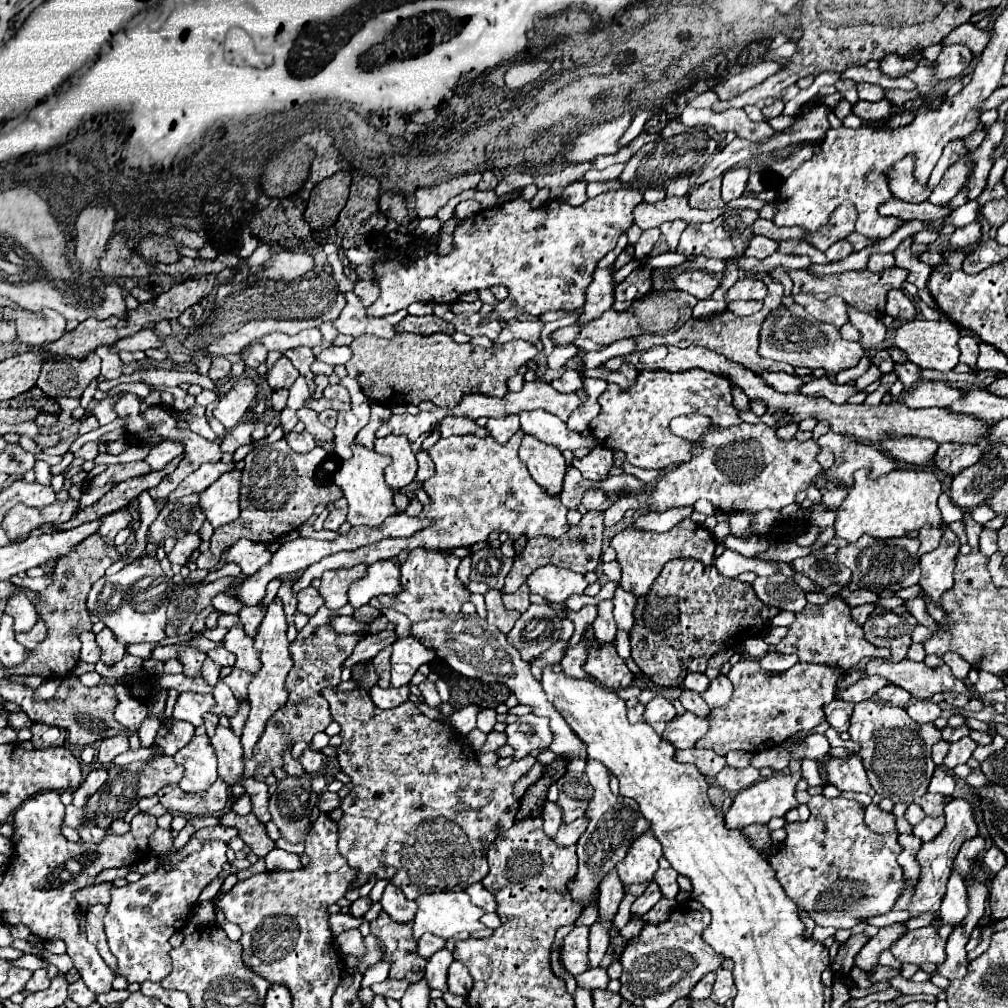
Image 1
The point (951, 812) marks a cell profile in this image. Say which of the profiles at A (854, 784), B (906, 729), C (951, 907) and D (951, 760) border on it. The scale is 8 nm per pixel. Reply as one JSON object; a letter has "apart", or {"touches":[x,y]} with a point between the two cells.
{"A":"apart","B":"apart","C":{"touches":[945,890]},"D":"apart"}

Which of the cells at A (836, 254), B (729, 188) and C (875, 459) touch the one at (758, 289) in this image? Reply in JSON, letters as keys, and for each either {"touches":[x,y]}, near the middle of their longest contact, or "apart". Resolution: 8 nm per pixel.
{"A":"apart","B":"apart","C":"apart"}

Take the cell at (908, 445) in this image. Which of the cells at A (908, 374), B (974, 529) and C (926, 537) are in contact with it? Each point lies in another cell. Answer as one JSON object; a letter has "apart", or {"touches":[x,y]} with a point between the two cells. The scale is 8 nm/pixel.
{"A":"apart","B":"apart","C":"apart"}

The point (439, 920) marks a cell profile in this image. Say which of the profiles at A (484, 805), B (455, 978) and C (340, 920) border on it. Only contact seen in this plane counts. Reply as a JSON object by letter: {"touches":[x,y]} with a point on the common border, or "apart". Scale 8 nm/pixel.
{"A":{"touches":[439,892]},"B":"apart","C":"apart"}

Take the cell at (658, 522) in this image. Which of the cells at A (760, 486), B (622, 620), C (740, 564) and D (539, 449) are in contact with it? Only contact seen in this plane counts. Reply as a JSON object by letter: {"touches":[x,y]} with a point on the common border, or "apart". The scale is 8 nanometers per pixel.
{"A":{"touches":[668,509]},"B":"apart","C":"apart","D":"apart"}

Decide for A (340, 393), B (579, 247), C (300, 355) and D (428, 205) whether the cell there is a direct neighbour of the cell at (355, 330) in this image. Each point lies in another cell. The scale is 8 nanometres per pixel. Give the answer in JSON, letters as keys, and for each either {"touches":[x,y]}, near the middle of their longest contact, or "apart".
{"A":"apart","B":{"touches":[372,315]},"C":"apart","D":"apart"}

